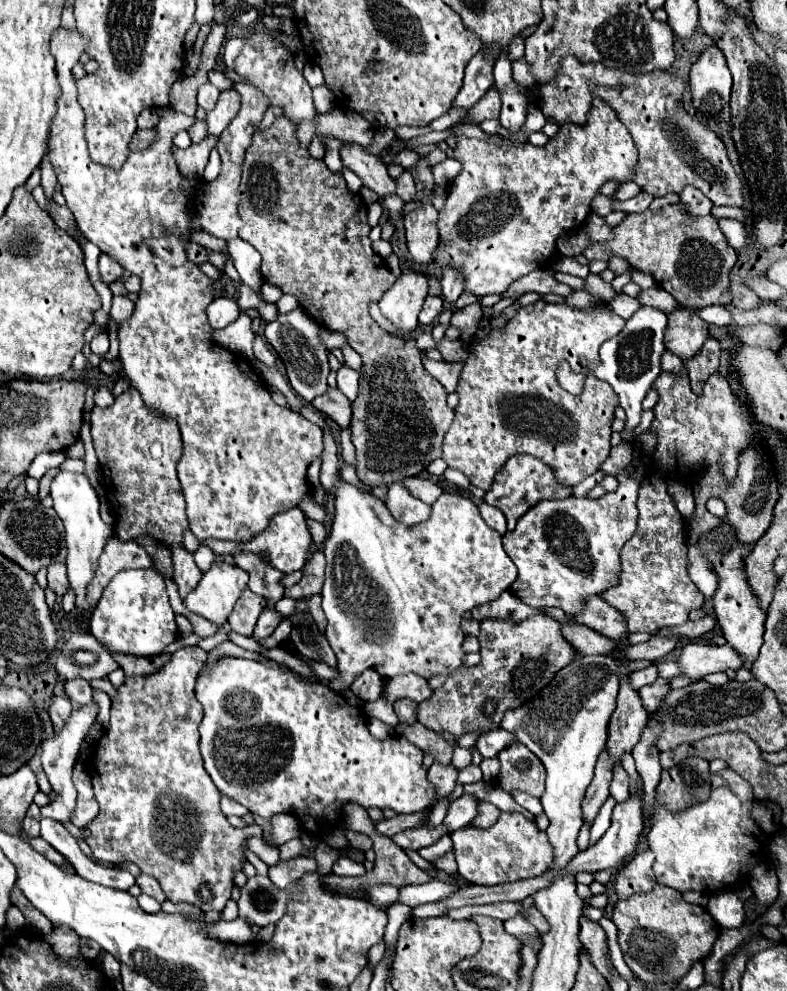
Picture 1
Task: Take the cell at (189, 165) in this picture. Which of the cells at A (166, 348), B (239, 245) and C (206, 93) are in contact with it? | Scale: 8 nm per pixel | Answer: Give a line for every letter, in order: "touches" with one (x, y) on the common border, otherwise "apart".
A: touches (178, 166)
B: apart
C: apart

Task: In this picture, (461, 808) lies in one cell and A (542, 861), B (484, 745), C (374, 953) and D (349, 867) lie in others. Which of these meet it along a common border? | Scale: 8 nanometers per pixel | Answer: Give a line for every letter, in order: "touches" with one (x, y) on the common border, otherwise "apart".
A: touches (460, 828)
B: apart
C: apart
D: apart

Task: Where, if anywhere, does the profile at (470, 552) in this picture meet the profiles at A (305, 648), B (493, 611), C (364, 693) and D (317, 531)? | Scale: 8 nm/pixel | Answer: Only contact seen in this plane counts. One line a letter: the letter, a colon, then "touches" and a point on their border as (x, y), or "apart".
A: touches (331, 648)
B: touches (490, 601)
C: touches (363, 671)
D: touches (326, 537)

